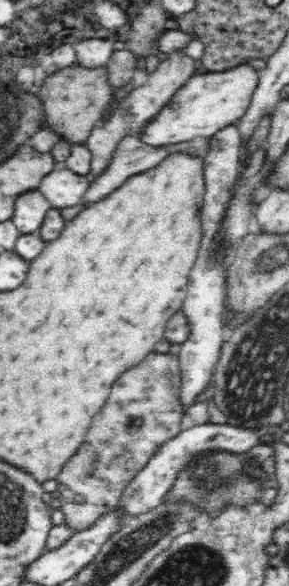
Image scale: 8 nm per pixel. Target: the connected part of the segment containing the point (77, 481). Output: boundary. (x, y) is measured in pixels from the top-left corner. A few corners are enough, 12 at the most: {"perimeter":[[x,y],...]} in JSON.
{"perimeter":[[178,355],[122,373],[57,475],[75,533],[182,429]]}

